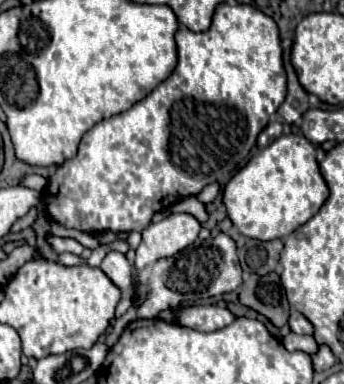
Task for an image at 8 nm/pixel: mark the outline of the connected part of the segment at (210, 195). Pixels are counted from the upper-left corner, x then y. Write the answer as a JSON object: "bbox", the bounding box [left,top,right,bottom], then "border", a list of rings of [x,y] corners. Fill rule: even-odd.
{"bbox":[196,182,220,204],"border":[[[217,182],[208,184],[196,197],[204,204],[211,203],[218,196],[220,186]]]}

